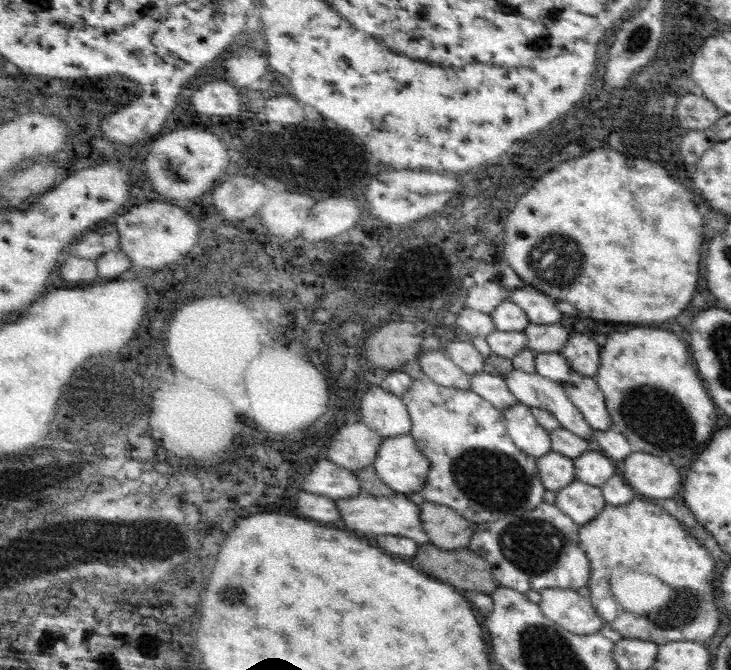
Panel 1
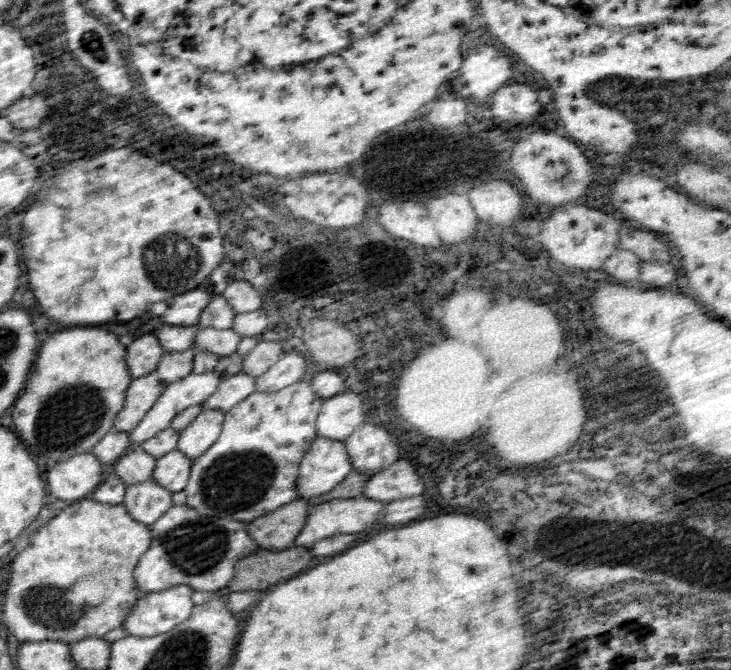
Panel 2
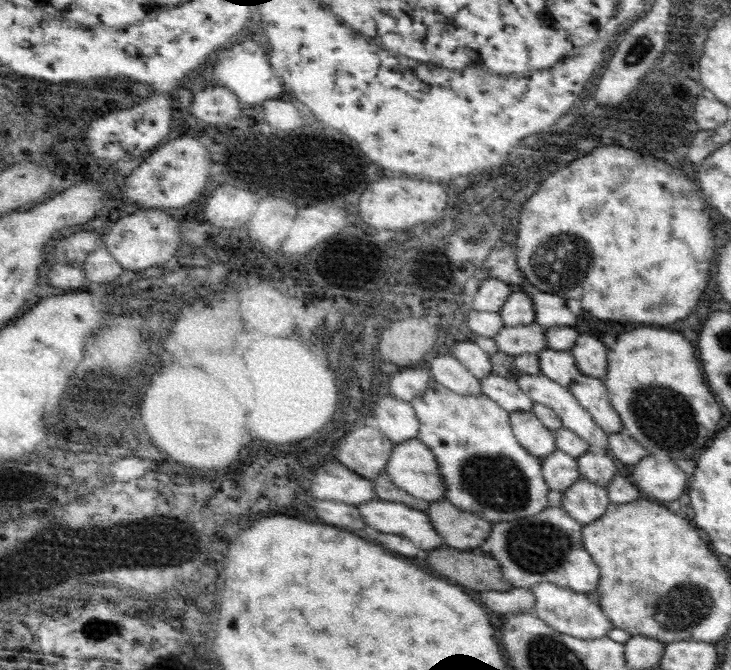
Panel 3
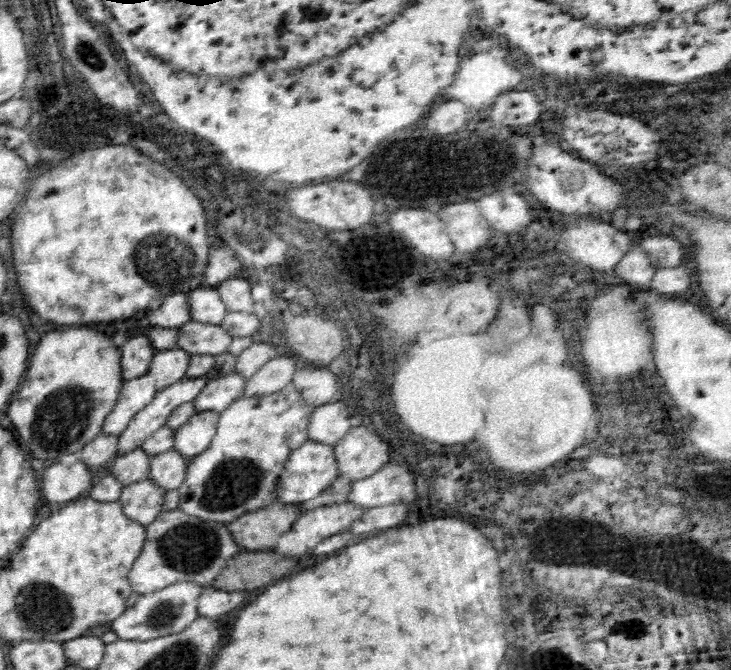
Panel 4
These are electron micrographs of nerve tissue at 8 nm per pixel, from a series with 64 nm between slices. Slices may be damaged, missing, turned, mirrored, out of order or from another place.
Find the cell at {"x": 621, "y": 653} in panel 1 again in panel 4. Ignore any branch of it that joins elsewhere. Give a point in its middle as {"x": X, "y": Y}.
{"x": 85, "y": 654}

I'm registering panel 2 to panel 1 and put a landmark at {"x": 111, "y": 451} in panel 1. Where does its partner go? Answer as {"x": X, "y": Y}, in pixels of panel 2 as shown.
{"x": 619, "y": 451}

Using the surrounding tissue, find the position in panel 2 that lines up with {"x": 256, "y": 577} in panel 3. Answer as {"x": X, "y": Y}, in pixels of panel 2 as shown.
{"x": 474, "y": 577}

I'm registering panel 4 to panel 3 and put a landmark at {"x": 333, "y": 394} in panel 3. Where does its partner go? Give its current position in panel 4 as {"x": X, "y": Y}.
{"x": 397, "y": 394}

